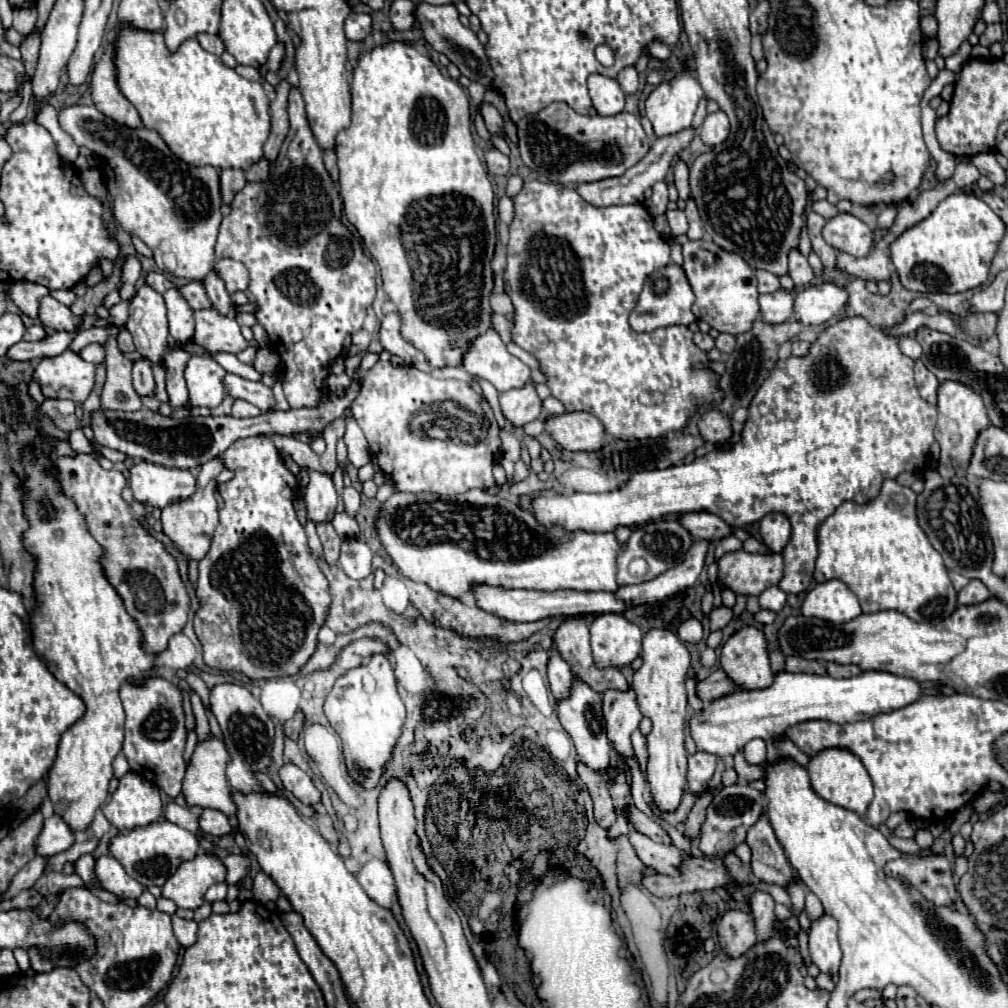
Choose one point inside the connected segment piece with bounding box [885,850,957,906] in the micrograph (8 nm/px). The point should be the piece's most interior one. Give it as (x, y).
(931, 874)

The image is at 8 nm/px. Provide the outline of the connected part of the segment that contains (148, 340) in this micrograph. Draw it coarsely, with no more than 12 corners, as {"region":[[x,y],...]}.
{"region":[[143,284],[125,326],[137,352],[163,362],[169,342],[163,296]]}

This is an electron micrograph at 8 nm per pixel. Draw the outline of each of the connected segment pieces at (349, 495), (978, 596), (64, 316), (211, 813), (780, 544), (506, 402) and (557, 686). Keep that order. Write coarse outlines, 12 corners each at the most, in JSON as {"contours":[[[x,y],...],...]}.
{"contours":[[[353,486],[343,490],[345,512],[355,518],[361,494]],[[971,580],[959,590],[961,606],[981,604],[991,598],[983,582]],[[49,294],[39,300],[39,320],[51,330],[77,330],[79,316]],[[205,808],[199,828],[207,836],[233,832],[227,816]],[[781,512],[763,516],[759,534],[777,554],[791,538],[789,518]],[[533,384],[499,394],[505,420],[521,428],[541,416]],[[551,654],[547,676],[557,702],[571,694],[573,676],[559,654]]]}

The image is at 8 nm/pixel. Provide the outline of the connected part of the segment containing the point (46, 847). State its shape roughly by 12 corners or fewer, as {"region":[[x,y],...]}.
{"region":[[55,814],[43,824],[37,854],[71,848],[75,832]]}

